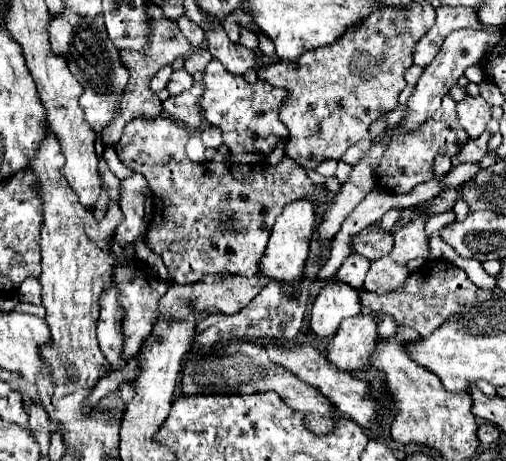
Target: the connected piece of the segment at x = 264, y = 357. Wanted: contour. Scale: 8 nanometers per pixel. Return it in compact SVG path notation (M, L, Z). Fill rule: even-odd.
M238 341L238 343L218 343L208 349L192 349L184 359L182 371L182 395L248 395L248 393L264 393L276 391L280 399L292 407L294 411L302 411L304 427L316 435L324 435L332 431L332 419L338 411L328 403L328 399L314 389L312 385L298 379L286 367L274 363L266 349L258 341Z

